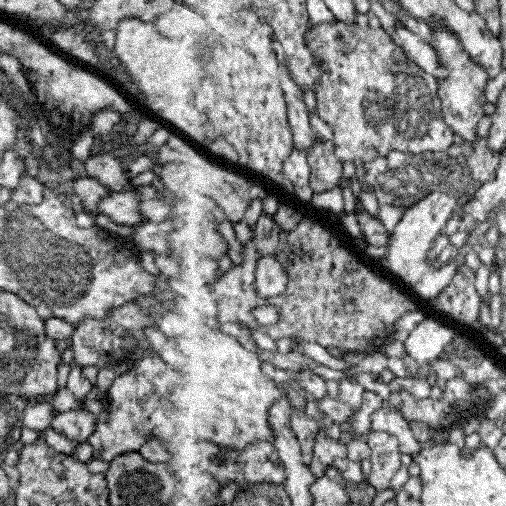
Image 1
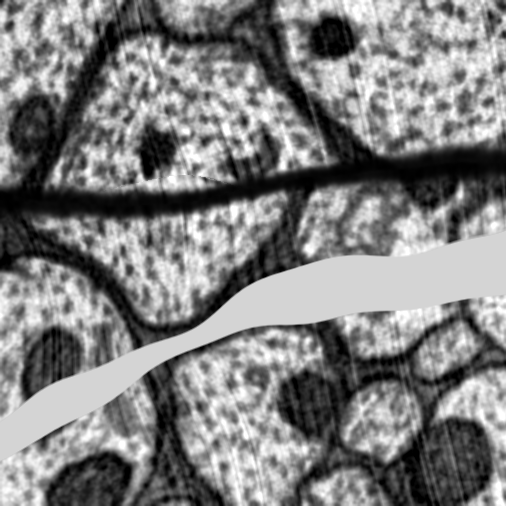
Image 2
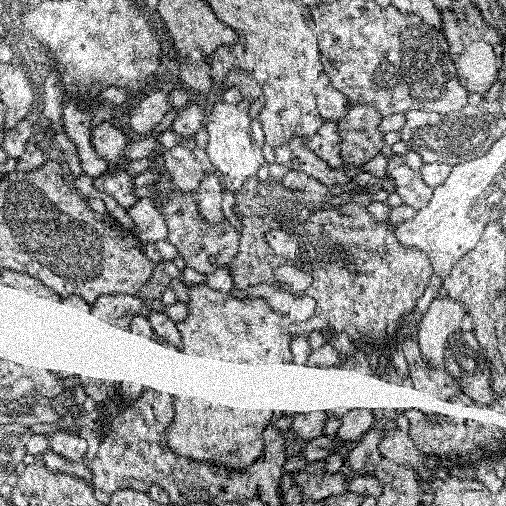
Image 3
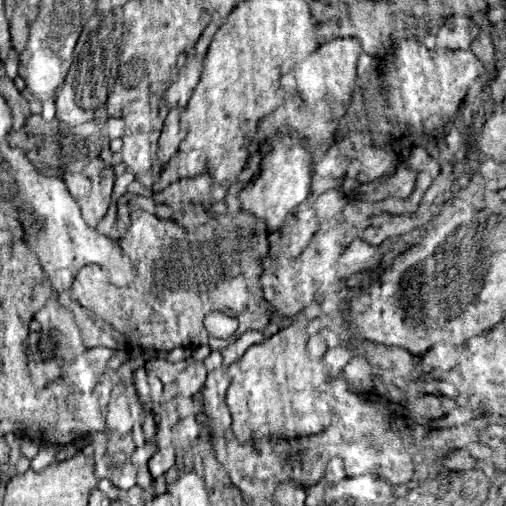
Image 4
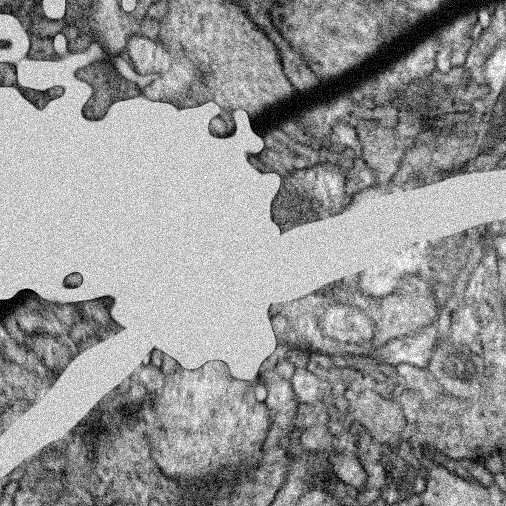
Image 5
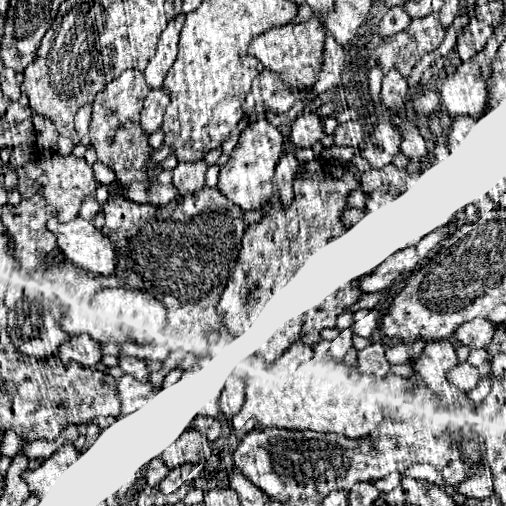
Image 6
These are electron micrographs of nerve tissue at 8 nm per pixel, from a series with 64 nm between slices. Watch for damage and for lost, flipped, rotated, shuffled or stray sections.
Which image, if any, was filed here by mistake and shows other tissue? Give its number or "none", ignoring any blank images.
2

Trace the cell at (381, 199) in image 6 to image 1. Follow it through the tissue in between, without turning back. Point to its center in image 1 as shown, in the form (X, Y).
(120, 206)

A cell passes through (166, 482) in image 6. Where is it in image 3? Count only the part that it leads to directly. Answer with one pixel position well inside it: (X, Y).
(346, 504)

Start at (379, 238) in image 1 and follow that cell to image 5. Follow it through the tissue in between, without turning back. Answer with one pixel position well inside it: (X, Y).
(381, 149)

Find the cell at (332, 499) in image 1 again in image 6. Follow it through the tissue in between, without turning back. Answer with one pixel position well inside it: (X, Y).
(223, 501)

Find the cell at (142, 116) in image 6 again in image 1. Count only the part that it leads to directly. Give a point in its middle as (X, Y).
(296, 169)

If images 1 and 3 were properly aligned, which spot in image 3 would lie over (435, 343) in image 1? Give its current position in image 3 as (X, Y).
(437, 349)

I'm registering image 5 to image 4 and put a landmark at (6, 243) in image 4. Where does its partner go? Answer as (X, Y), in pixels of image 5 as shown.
(502, 254)

